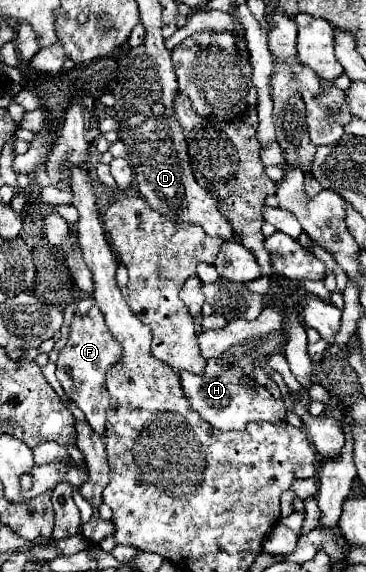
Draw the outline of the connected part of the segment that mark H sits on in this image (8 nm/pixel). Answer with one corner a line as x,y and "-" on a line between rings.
215,359
207,361
207,367
201,375
183,371
181,385
191,409
195,409
209,425
219,431
239,431
245,429
249,421
277,423
285,419
283,399
275,399
265,387
257,385
257,381
247,377
241,369
223,369

